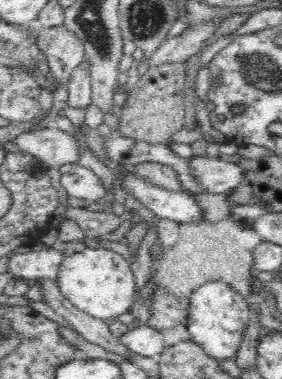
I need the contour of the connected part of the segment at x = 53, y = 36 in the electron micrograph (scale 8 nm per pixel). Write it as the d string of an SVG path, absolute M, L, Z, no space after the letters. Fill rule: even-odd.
M65 24L41 29L36 37L39 51L46 56L54 87L67 83L75 68L83 62L84 45Z

